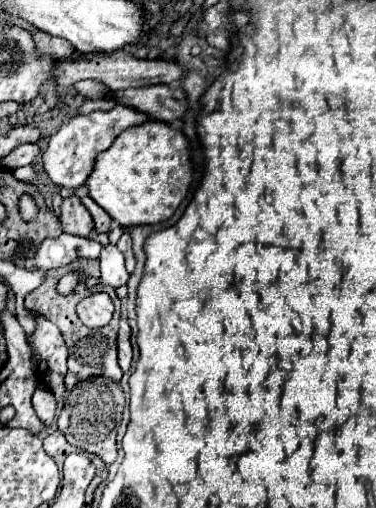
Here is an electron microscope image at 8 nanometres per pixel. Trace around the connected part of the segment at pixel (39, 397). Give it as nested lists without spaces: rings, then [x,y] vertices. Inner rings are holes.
[[[37,388],[35,394],[33,394],[33,408],[37,412],[37,416],[49,426],[55,418],[55,408],[57,408],[57,402],[53,398],[51,392],[43,390],[43,388]]]

